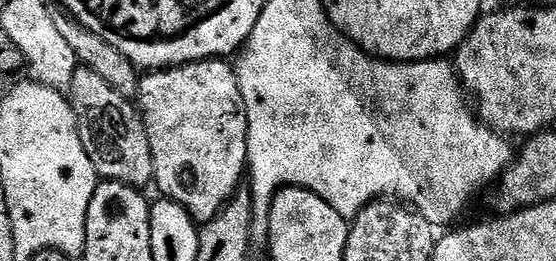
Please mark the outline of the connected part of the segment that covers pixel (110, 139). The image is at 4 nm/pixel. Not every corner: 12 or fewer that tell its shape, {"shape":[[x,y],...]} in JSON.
{"shape":[[75,69],[68,98],[99,176],[139,189],[154,158],[139,108]]}

